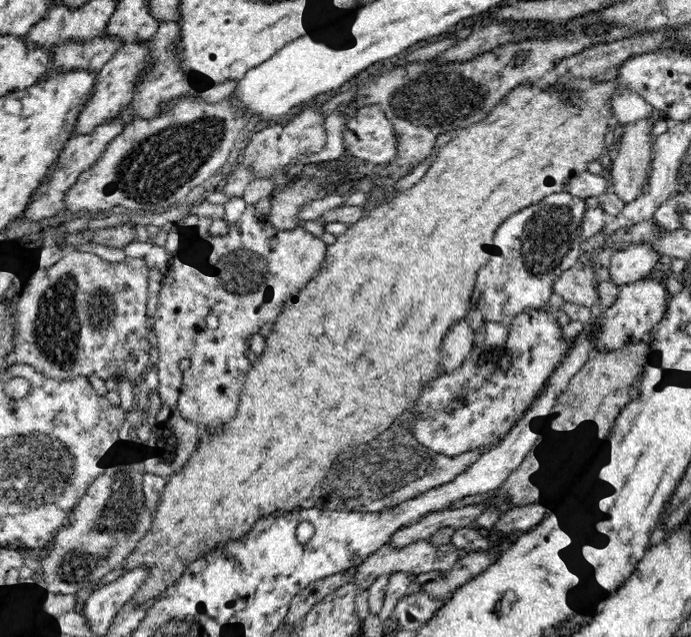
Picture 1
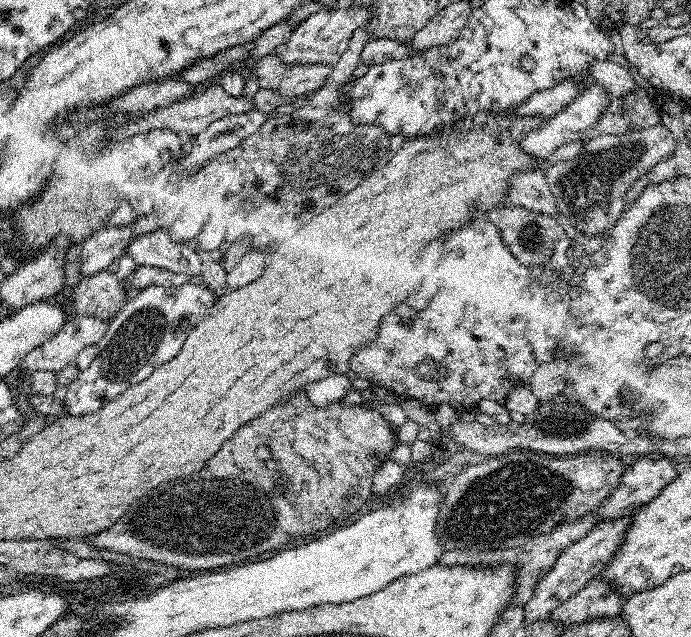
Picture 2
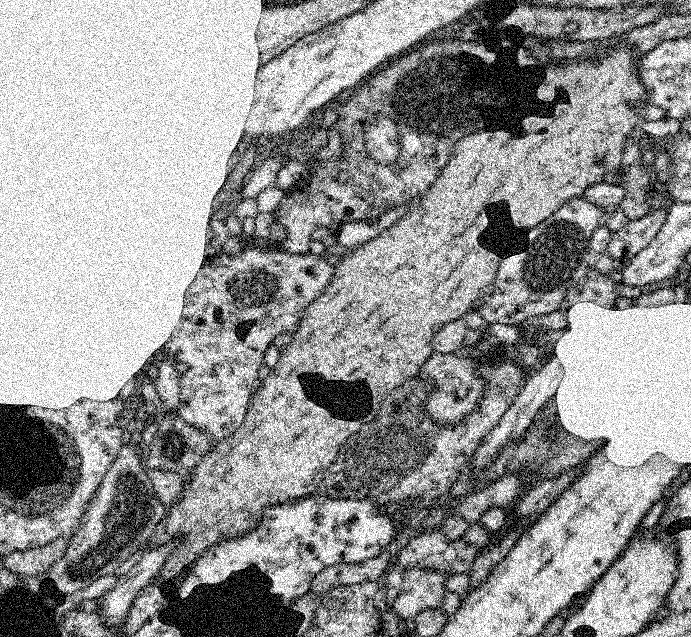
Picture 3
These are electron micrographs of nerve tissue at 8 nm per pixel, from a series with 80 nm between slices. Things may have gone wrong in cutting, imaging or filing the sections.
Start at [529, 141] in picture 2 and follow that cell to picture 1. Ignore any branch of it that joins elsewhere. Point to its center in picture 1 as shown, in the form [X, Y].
[101, 610]

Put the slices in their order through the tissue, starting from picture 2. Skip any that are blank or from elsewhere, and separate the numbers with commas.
2, 3, 1

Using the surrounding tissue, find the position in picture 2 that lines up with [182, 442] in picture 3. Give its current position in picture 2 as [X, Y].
[524, 241]

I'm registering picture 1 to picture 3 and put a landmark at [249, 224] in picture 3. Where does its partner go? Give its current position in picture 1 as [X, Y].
[238, 209]

